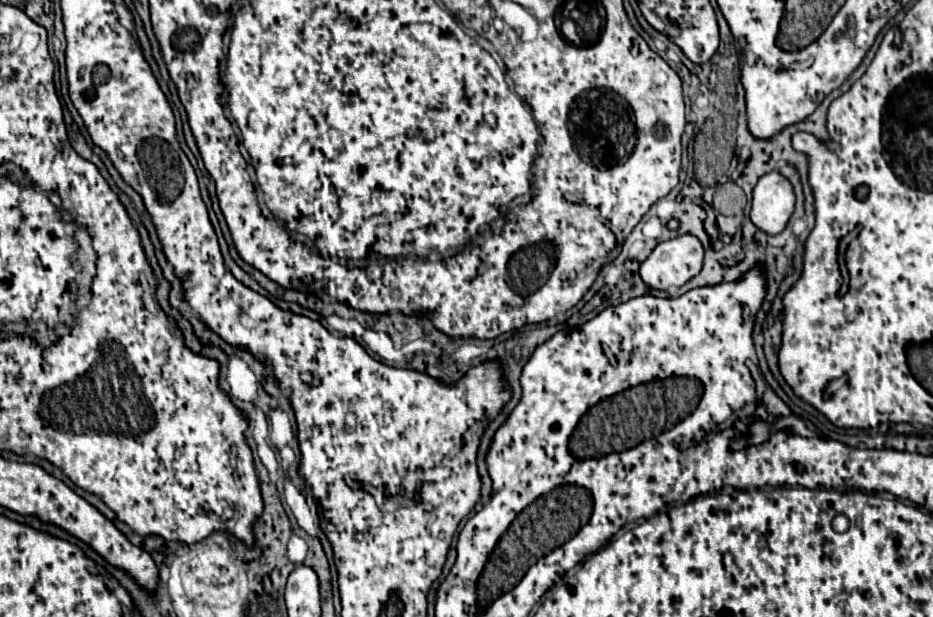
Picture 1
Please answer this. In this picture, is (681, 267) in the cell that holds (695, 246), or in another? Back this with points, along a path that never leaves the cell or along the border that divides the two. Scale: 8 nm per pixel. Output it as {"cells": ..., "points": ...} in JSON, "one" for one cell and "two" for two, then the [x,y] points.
{"cells":"one","points":[[680,266]]}

